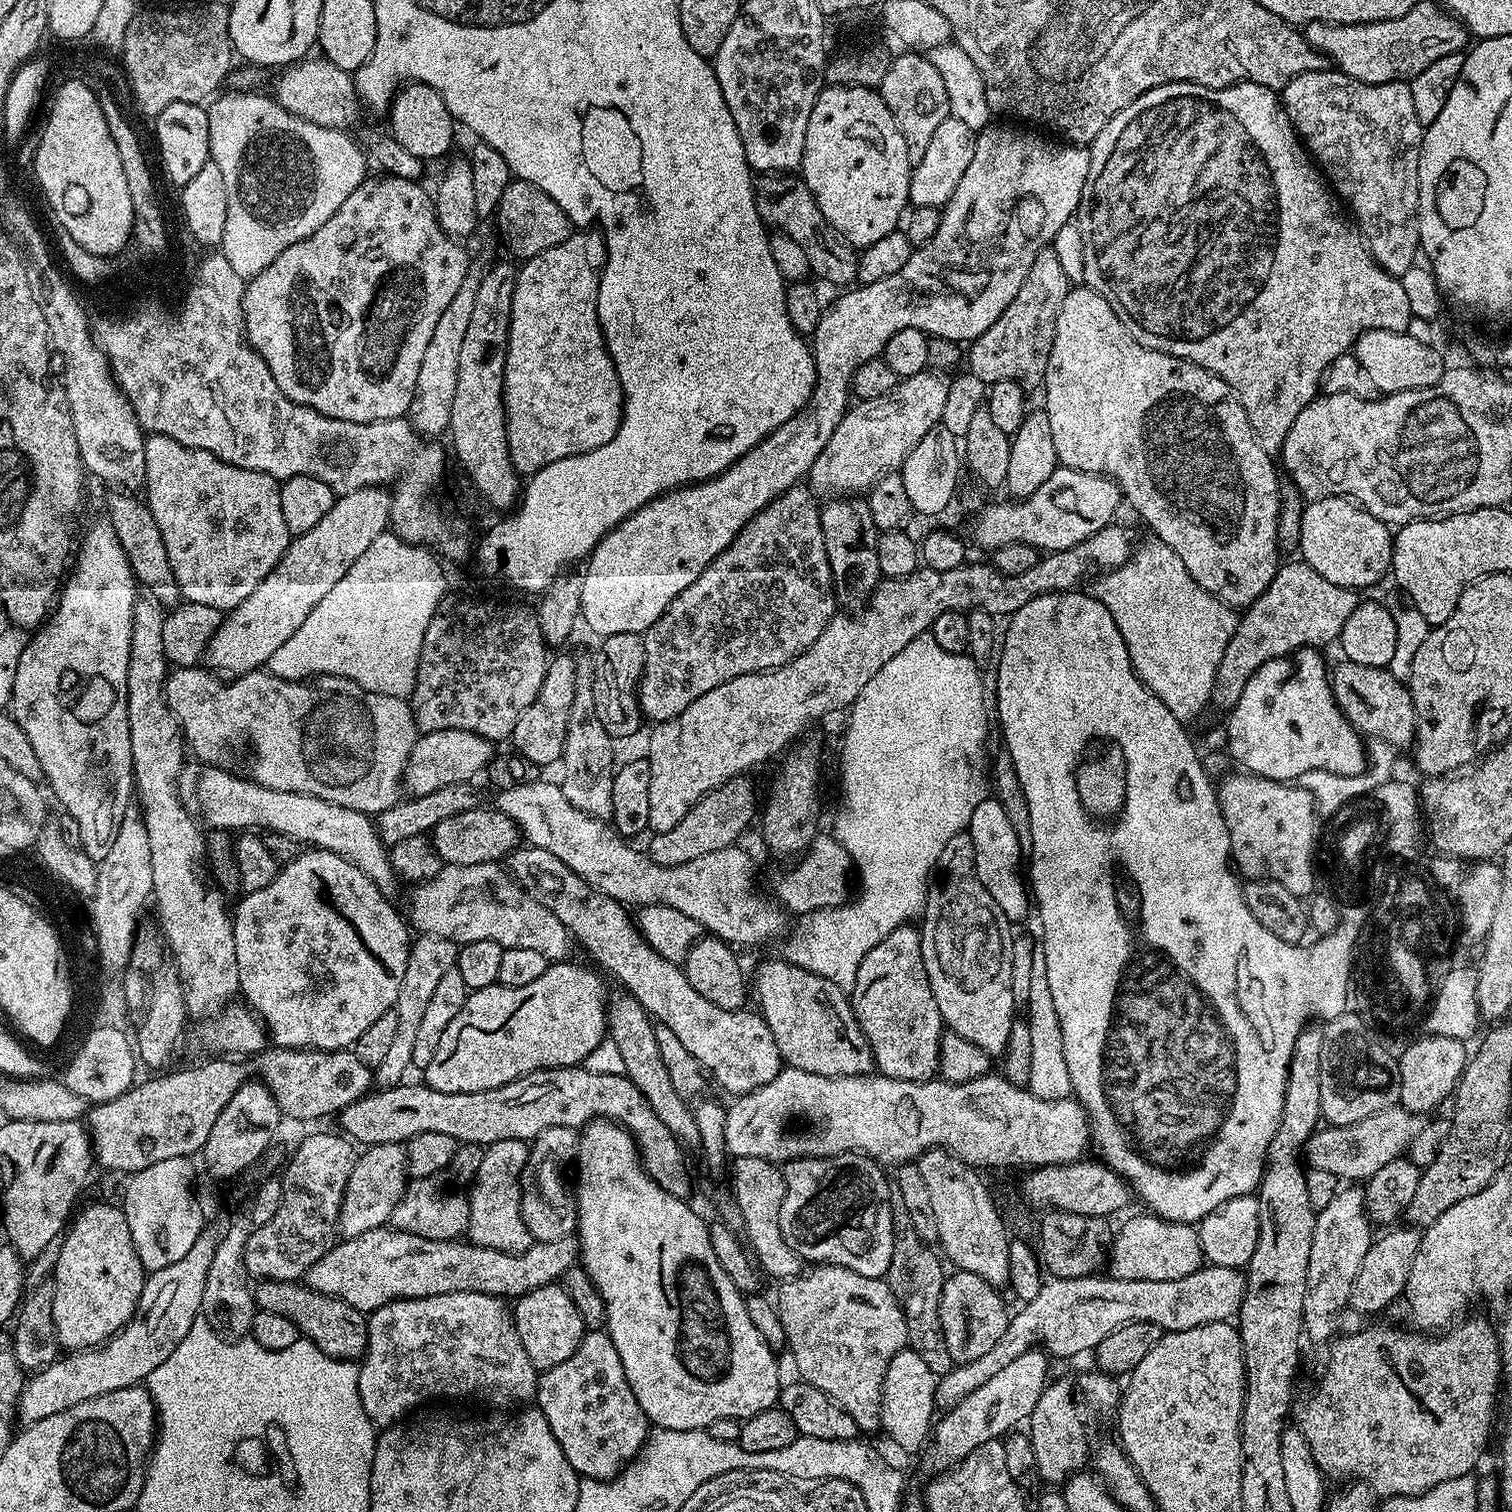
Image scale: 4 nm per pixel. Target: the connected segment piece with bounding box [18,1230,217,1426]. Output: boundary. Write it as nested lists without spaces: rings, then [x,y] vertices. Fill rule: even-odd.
[[[201,1232],[198,1242],[190,1246],[186,1258],[181,1258],[180,1261],[157,1272],[147,1273],[140,1301],[136,1303],[136,1313],[115,1336],[94,1348],[69,1351],[64,1354],[68,1356],[61,1355],[52,1364],[47,1364],[45,1368],[27,1377],[18,1405],[18,1420],[21,1425],[27,1426],[42,1418],[50,1418],[50,1414],[60,1414],[70,1406],[78,1406],[78,1402],[86,1402],[90,1398],[98,1398],[114,1390],[143,1385],[150,1373],[158,1370],[158,1366],[162,1366],[162,1362],[166,1362],[166,1358],[174,1354],[178,1342],[186,1338],[190,1326],[194,1326],[194,1322],[201,1315],[202,1290],[206,1290],[206,1274],[210,1274],[210,1262],[214,1262],[217,1242],[217,1237],[211,1236],[210,1232]]]

